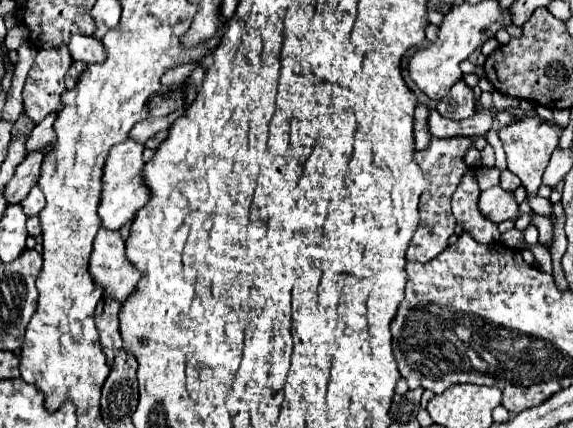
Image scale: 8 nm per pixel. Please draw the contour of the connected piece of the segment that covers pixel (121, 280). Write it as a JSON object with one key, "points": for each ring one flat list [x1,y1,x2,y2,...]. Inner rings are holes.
{"points":[[99,229,95,237,89,273,97,287,103,289,103,295,117,303,125,303,141,279,141,273,125,257,125,243,119,231,105,229]]}

